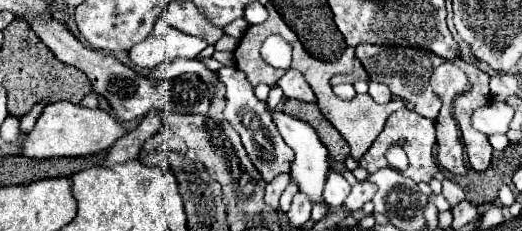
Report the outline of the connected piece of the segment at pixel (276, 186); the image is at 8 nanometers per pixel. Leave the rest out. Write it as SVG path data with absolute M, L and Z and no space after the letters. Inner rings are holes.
M277 175L271 183L267 183L267 189L265 189L265 203L271 205L273 209L279 207L279 197L283 193L283 189L287 187L289 183L289 177L287 175Z

